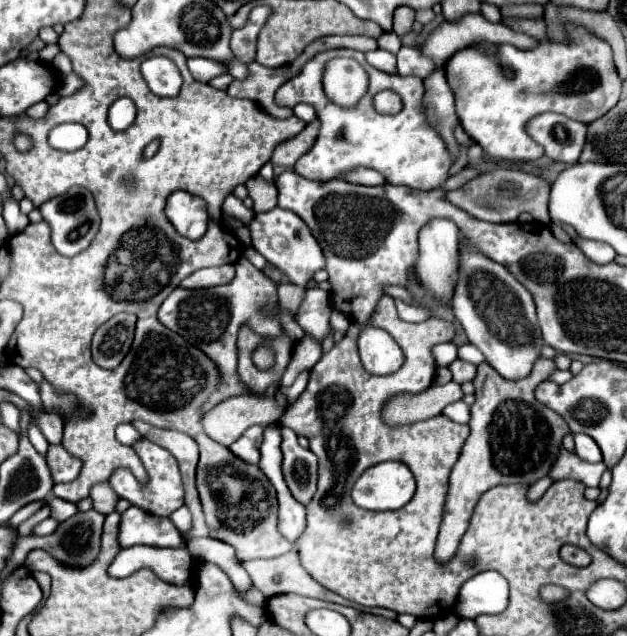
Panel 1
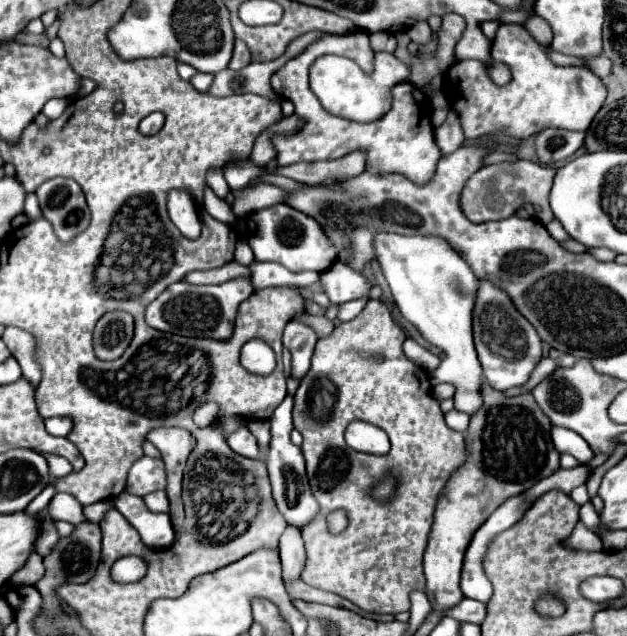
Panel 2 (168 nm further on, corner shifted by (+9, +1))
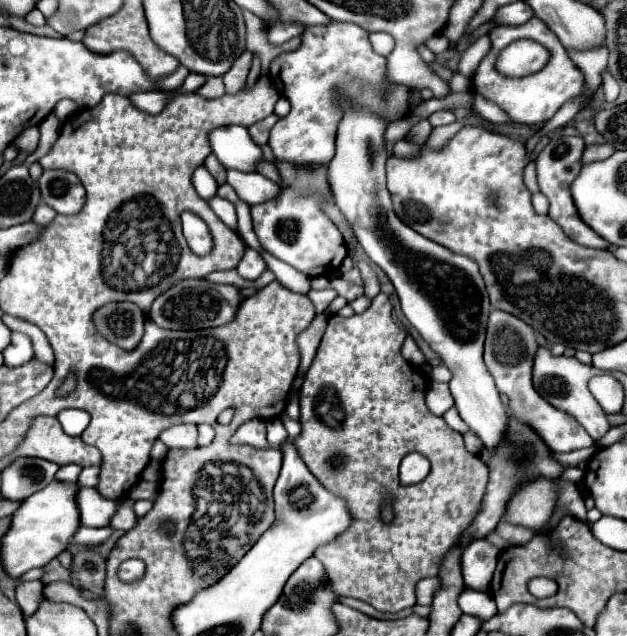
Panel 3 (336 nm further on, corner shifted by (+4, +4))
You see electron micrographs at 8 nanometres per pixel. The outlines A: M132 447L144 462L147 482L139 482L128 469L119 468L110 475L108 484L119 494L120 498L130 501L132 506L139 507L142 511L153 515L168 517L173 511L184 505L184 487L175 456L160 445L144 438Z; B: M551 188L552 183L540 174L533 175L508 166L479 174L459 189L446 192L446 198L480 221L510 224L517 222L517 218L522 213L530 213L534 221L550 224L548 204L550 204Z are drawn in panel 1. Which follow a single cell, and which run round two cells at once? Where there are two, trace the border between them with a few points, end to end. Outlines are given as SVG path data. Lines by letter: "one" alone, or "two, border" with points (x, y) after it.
A: one
B: one

